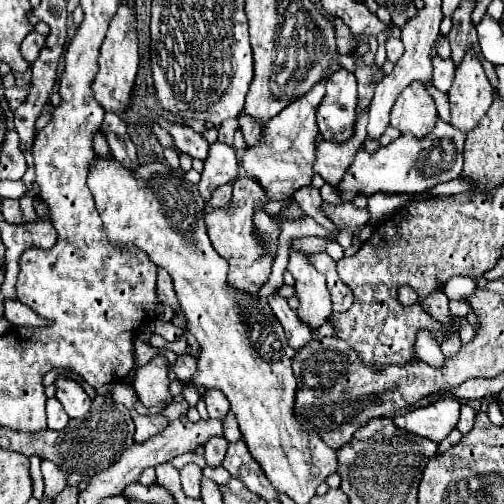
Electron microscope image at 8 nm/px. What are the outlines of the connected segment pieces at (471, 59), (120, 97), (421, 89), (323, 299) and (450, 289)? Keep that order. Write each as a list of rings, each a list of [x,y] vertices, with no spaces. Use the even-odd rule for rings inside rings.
[[[468,49],[462,63],[456,67],[454,83],[448,91],[452,121],[460,131],[472,131],[486,115],[494,101],[494,89],[482,69],[478,55]]]
[[[120,3],[116,15],[110,19],[106,37],[100,47],[98,73],[92,81],[92,91],[96,101],[116,115],[122,115],[130,103],[134,79],[138,71],[138,31],[136,31],[136,11],[128,3]]]
[[[414,81],[406,87],[392,107],[392,121],[390,125],[400,129],[402,133],[410,131],[418,139],[422,139],[436,123],[436,105],[434,99],[428,95],[426,87],[420,81]]]
[[[290,251],[288,271],[296,279],[294,287],[296,287],[296,297],[300,299],[300,307],[296,315],[314,333],[332,315],[332,301],[326,289],[326,281],[308,263],[308,257],[296,251]]]
[[[452,277],[445,285],[445,294],[449,300],[457,300],[457,293],[472,293],[476,283],[472,277]]]

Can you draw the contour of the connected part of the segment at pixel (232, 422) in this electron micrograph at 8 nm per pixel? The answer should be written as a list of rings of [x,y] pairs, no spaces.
[[[228,411],[228,415],[224,417],[224,437],[226,437],[228,441],[238,441],[238,439],[242,439],[242,435],[240,435],[240,431],[238,431],[238,421],[234,419],[234,413],[232,413],[232,411]]]

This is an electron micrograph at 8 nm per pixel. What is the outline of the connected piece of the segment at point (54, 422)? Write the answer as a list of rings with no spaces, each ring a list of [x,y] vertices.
[[[50,397],[46,403],[46,413],[48,413],[48,429],[64,429],[68,423],[68,415],[62,407],[62,403],[56,397]]]

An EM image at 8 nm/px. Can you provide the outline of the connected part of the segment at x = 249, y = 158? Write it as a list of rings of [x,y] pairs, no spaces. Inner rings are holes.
[[[332,59],[332,63],[326,69],[326,75],[322,77],[322,81],[316,83],[306,95],[302,95],[302,99],[296,99],[294,103],[290,103],[290,107],[282,109],[274,119],[270,119],[266,123],[262,143],[258,143],[254,147],[248,147],[244,151],[242,167],[246,169],[246,173],[250,177],[258,179],[258,183],[262,185],[266,195],[270,195],[270,199],[292,197],[294,191],[312,183],[312,177],[314,177],[312,163],[314,163],[314,151],[316,151],[314,141],[316,141],[316,135],[318,135],[316,109],[318,109],[320,101],[326,95],[326,79],[336,69],[342,69],[342,65],[336,59]]]

